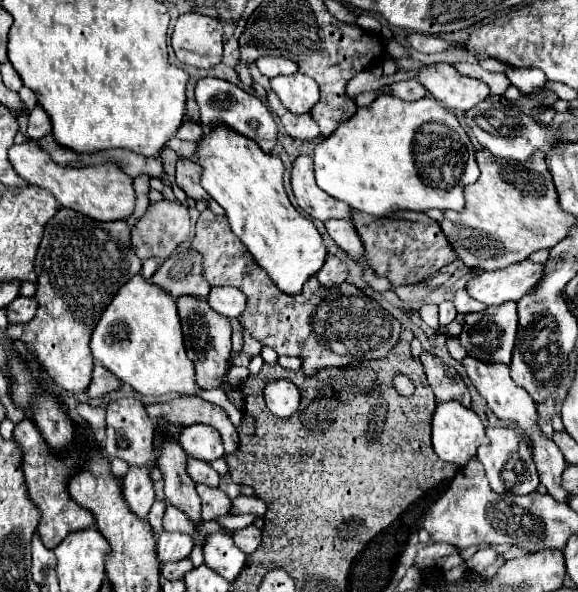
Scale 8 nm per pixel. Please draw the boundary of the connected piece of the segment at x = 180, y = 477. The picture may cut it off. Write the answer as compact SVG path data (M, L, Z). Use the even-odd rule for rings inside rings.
M166 439L160 451L160 465L164 473L164 493L166 501L188 515L188 519L198 525L202 523L202 509L200 497L196 493L196 485L186 475L186 453L182 451L180 443L174 439Z

